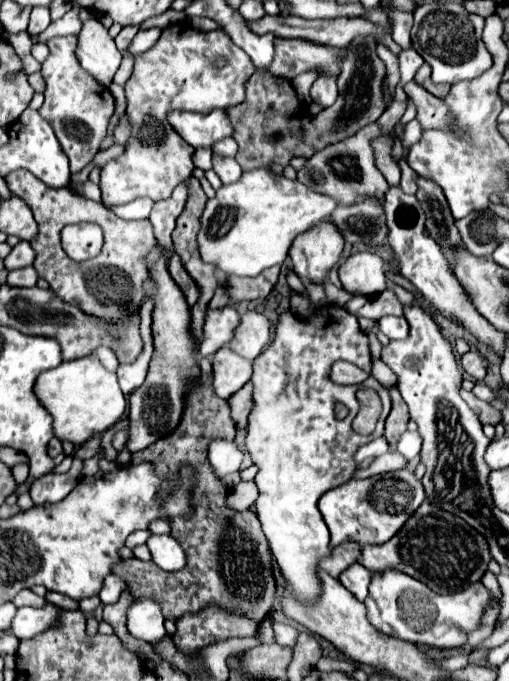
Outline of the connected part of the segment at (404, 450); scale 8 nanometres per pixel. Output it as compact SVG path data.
M404 432L396 450L406 456L408 460L414 460L418 454L420 454L420 444L422 444L422 438L418 432Z

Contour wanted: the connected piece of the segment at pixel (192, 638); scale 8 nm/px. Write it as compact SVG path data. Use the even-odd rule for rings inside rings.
M208 606L202 608L202 612L182 616L176 622L176 634L172 640L182 654L192 658L210 644L218 644L228 638L256 636L256 632L258 624L252 618L236 616L236 612L224 612L224 608Z

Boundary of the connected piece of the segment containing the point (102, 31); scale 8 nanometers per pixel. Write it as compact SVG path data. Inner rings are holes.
M90 18L82 22L82 30L78 34L76 58L90 76L94 76L100 84L110 86L120 66L122 54L116 48L108 30L102 26L102 22Z

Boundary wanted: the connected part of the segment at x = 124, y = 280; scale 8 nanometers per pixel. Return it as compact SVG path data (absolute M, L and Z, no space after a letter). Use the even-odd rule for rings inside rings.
M18 170L8 174L6 178L8 188L14 196L24 200L38 222L38 236L30 242L36 258L34 270L40 278L44 278L50 288L60 296L64 302L70 302L84 310L86 314L120 322L128 318L136 308L140 308L144 300L144 278L146 266L144 256L156 244L156 236L152 224L148 220L122 220L112 210L104 208L100 202L86 200L74 194L70 188L48 188L44 182L36 180L26 170ZM72 222L96 222L104 230L104 246L98 256L84 262L74 262L60 246L60 230Z

